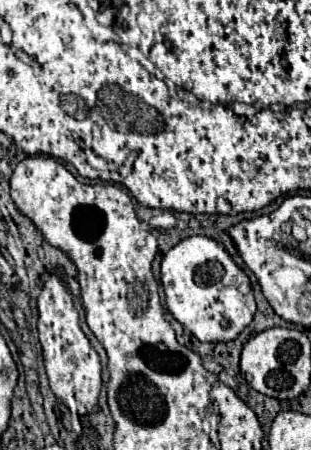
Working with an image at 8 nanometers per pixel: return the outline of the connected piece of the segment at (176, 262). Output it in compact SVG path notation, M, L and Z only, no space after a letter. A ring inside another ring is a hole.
M190 236L178 242L164 254L160 280L172 316L202 342L234 340L254 318L256 300L250 278L214 238Z

